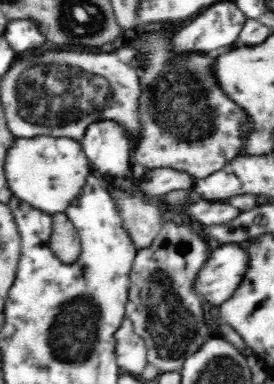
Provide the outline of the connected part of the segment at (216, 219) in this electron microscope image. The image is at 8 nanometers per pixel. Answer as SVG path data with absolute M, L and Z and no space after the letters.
M199 200L187 206L187 216L191 223L205 224L223 224L233 220L240 210L237 207L231 206L229 203L213 202L209 200Z

